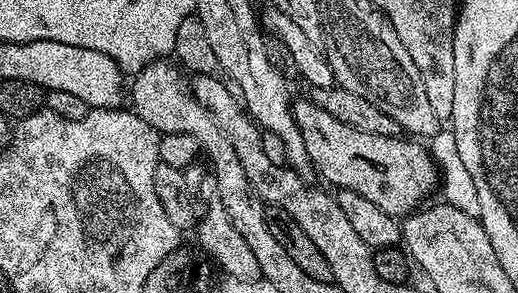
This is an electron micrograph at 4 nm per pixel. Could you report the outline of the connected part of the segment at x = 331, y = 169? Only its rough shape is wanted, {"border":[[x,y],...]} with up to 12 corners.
{"border":[[311,98],[292,116],[315,174],[407,217],[438,187],[412,137],[362,133]]}

